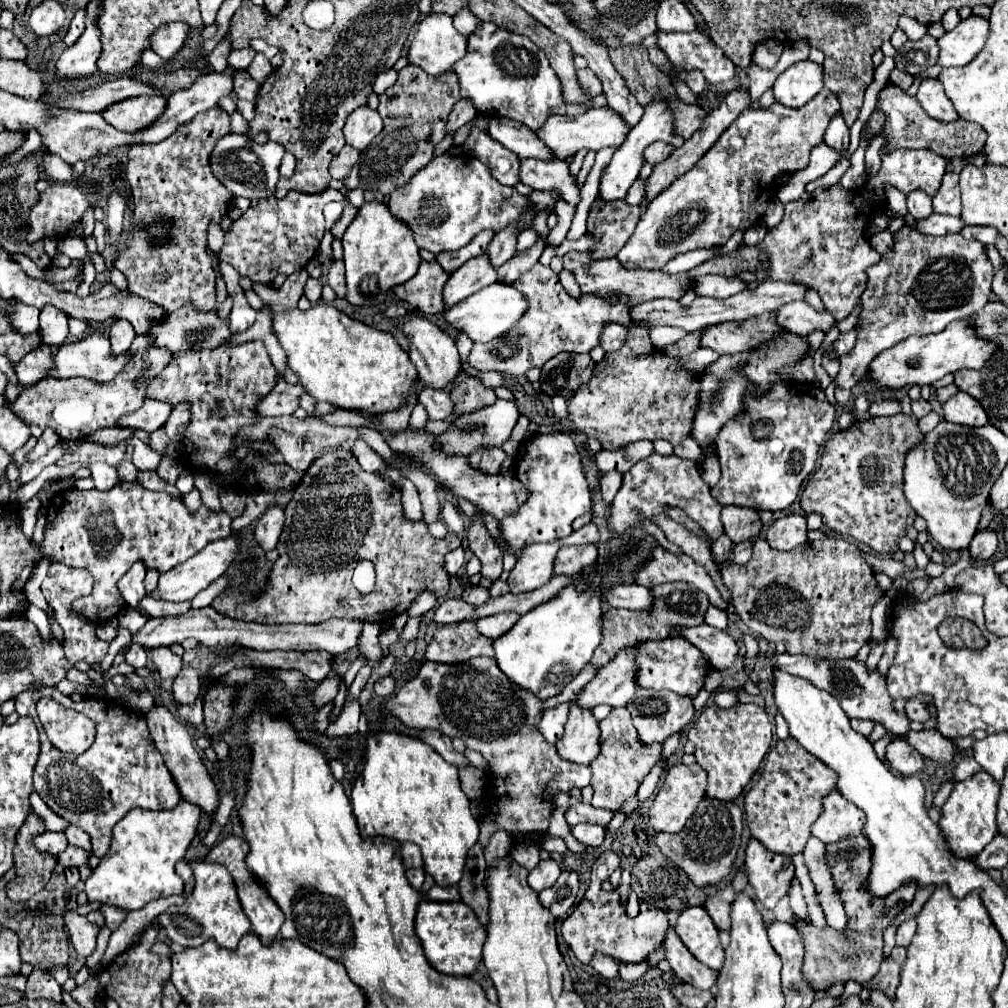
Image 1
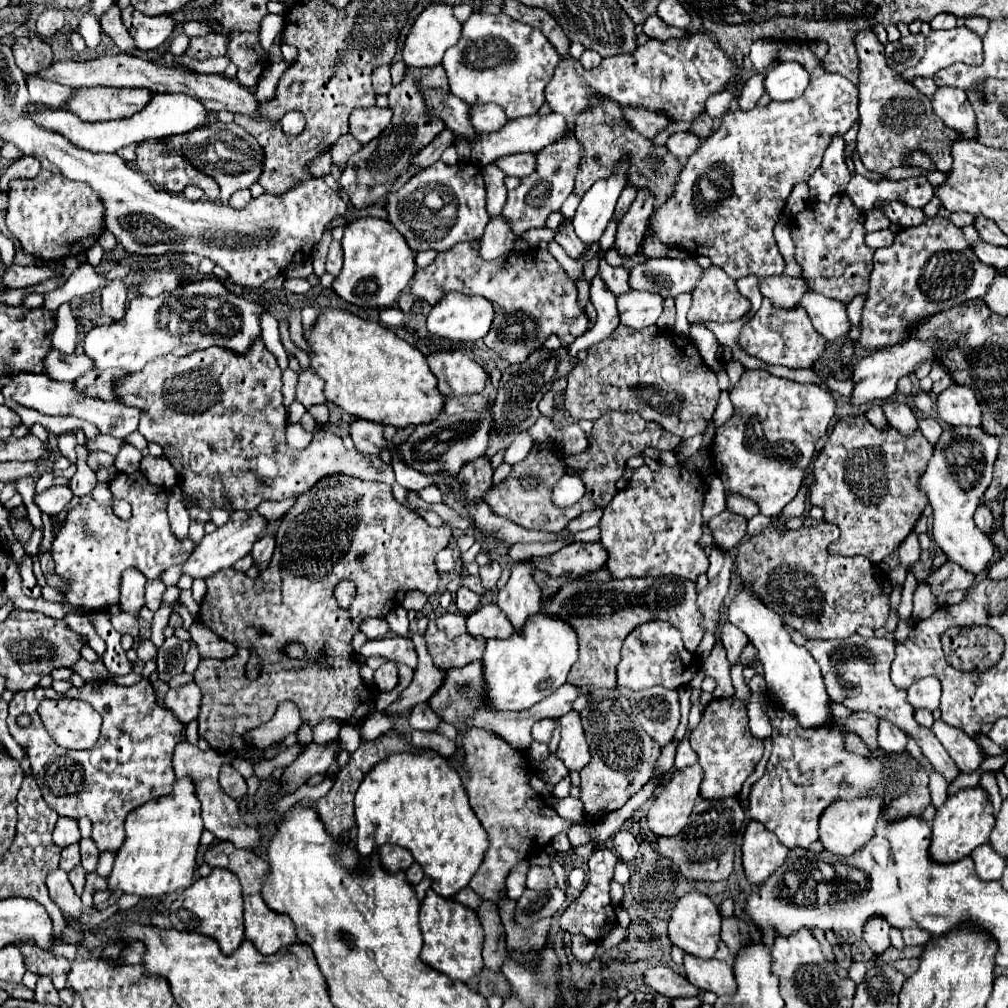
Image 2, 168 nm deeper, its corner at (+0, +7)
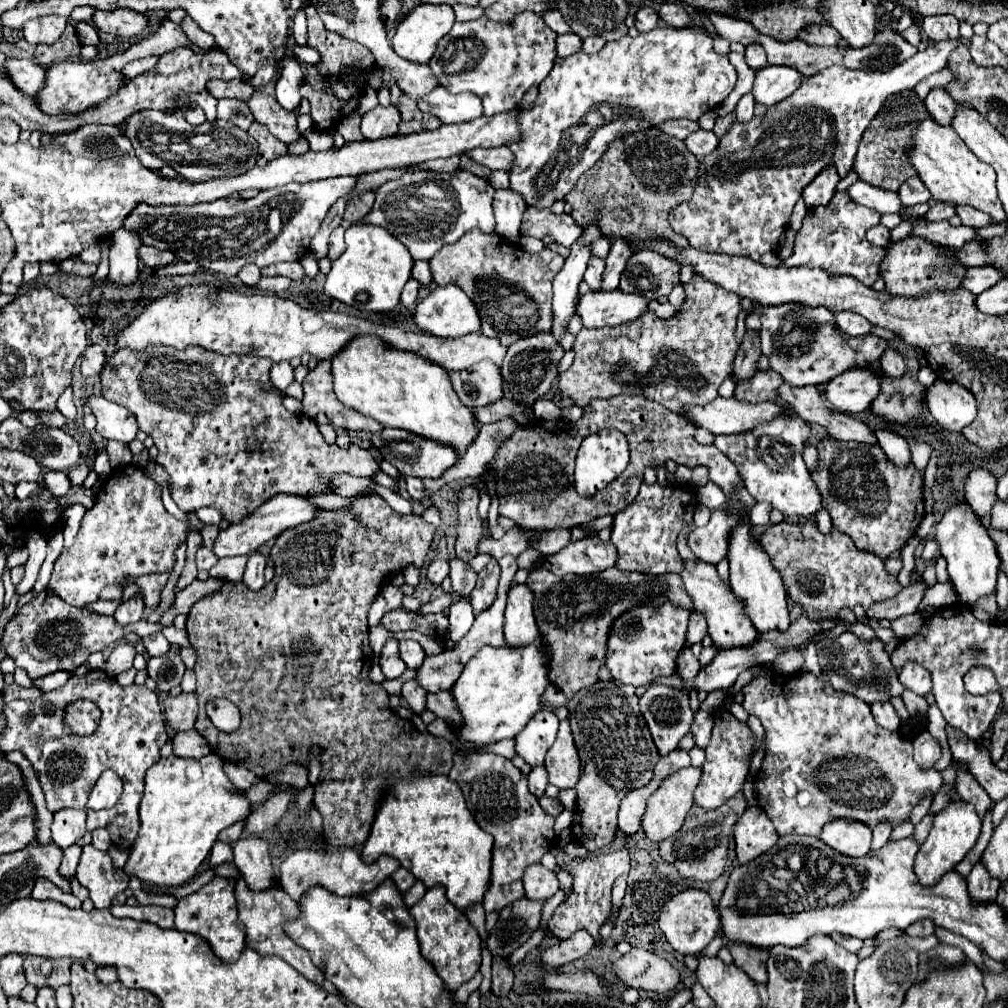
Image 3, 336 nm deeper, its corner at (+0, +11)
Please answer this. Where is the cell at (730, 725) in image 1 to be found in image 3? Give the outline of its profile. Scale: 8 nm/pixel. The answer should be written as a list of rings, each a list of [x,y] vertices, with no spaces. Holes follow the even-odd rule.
[[[718,709],[714,713],[714,731],[710,745],[706,747],[706,763],[702,767],[702,779],[694,791],[694,803],[706,811],[718,809],[732,799],[740,789],[750,769],[750,753],[754,747],[754,735],[746,723],[740,723],[730,711]]]

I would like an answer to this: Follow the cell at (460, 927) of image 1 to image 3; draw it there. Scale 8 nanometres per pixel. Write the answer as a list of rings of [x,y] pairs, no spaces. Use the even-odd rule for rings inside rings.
[[[442,885],[430,887],[426,891],[426,895],[414,907],[410,907],[410,915],[416,921],[416,933],[418,933],[420,951],[424,955],[424,959],[428,959],[434,965],[436,973],[446,983],[444,987],[454,993],[462,983],[466,983],[470,977],[474,977],[474,973],[480,969],[480,963],[482,963],[482,957],[480,957],[482,945],[480,943],[482,941],[480,941],[476,929],[470,925],[466,915],[462,911],[458,911],[446,899],[446,891]]]

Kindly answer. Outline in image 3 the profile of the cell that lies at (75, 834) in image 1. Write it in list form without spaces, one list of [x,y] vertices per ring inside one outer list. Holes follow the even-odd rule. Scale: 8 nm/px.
[[[94,845],[82,849],[82,859],[76,869],[76,879],[90,891],[90,899],[96,909],[108,909],[112,899],[128,887],[128,875],[114,867],[106,851],[98,851]]]

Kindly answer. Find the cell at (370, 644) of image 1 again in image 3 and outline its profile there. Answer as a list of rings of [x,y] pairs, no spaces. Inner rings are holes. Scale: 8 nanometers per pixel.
[[[402,639],[400,641],[400,653],[402,653],[402,659],[408,665],[408,669],[418,669],[422,665],[424,657],[426,657],[424,649],[420,647],[420,643],[410,641],[410,639]]]

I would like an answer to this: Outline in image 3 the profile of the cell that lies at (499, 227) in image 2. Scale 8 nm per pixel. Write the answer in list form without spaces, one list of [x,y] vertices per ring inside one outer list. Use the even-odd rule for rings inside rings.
[[[498,189],[494,193],[494,217],[496,217],[496,233],[504,239],[516,241],[520,235],[522,213],[526,211],[526,201],[508,189]]]

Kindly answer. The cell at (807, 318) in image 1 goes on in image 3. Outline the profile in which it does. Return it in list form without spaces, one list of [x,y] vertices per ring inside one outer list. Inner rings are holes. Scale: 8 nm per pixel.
[[[850,311],[836,313],[836,323],[838,323],[838,327],[840,327],[846,335],[850,335],[850,337],[868,335],[870,329],[872,329],[872,325],[870,325],[866,319],[862,319],[862,315],[854,315],[854,313],[850,313]]]

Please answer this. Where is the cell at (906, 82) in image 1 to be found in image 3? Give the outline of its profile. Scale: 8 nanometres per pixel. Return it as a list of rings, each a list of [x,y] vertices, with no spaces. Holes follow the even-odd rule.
[[[932,89],[926,97],[926,109],[936,119],[936,123],[950,127],[956,115],[956,101],[944,89]]]

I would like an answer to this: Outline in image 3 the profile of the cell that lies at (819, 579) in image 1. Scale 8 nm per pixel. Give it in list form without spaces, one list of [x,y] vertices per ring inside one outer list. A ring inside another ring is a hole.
[[[812,519],[798,525],[786,521],[772,525],[762,533],[760,543],[770,555],[772,565],[780,571],[790,601],[800,603],[804,607],[804,615],[810,619],[836,617],[840,609],[854,609],[858,603],[868,609],[872,603],[896,597],[902,591],[898,577],[886,571],[884,559],[858,551],[852,539],[838,529],[822,535]]]

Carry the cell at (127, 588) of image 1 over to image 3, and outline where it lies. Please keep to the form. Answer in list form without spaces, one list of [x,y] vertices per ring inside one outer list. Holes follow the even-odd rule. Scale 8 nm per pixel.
[[[140,597],[136,599],[130,599],[126,603],[122,603],[116,613],[114,613],[114,619],[118,621],[118,625],[128,625],[128,623],[136,623],[142,619],[142,613],[144,613],[144,601]]]

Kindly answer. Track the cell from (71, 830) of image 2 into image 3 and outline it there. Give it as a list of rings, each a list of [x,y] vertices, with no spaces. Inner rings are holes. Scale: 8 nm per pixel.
[[[62,809],[54,813],[52,823],[52,841],[66,849],[74,845],[86,833],[86,811],[82,809]]]

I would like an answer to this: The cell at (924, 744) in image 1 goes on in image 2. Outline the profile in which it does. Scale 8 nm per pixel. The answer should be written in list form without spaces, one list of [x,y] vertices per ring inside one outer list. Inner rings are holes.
[[[934,721],[932,725],[932,733],[938,737],[938,741],[946,747],[948,755],[954,759],[954,763],[960,767],[962,773],[972,773],[978,769],[978,765],[982,763],[982,755],[980,755],[980,747],[978,743],[968,737],[962,729],[950,727],[944,721]]]

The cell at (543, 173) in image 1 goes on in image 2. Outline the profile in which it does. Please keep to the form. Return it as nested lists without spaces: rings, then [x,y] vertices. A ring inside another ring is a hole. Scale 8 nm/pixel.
[[[508,155],[498,159],[498,167],[506,175],[514,175],[518,179],[524,179],[524,175],[534,173],[534,155]]]

